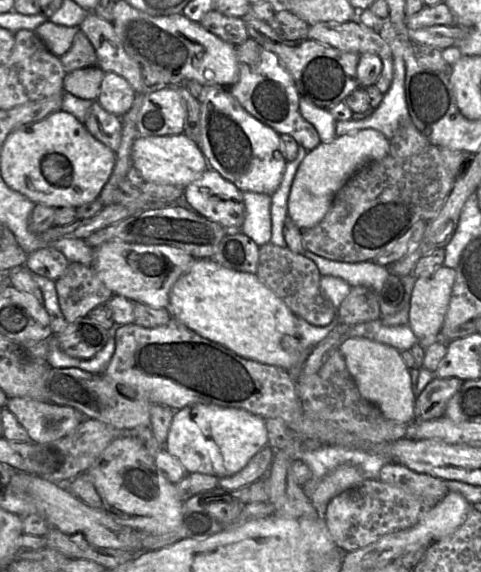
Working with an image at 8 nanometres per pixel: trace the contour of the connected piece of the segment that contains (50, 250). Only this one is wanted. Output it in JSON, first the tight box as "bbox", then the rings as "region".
{"bbox":[26,246,69,281],"region":[[[52,246],[37,249],[27,255],[26,268],[33,274],[56,281],[69,265],[65,255]]]}

